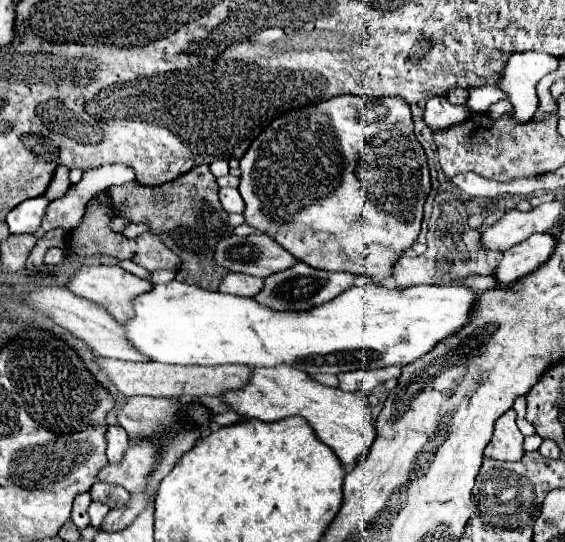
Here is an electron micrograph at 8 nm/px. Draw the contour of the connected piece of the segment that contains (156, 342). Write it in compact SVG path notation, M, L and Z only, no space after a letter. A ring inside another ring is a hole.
M174 279L134 297L134 317L120 325L136 351L158 363L242 363L252 367L288 363L308 375L338 375L340 371L410 365L470 323L478 295L464 285L416 285L408 289L354 285L332 303L308 313L290 313L266 309L252 297L206 291Z

